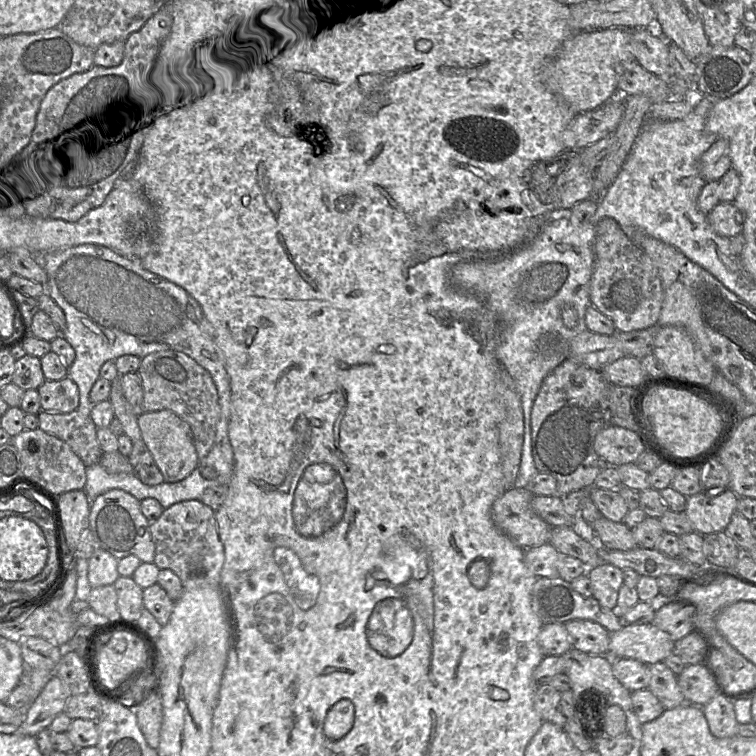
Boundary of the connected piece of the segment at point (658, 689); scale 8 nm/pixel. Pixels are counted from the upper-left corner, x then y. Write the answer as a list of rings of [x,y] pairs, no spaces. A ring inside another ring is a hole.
[[[663,662],[648,665],[650,681],[648,689],[658,698],[665,709],[686,704],[676,674]]]

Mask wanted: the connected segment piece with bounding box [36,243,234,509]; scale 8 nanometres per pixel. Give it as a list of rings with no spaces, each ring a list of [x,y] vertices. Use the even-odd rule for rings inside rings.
[[[85,243],[77,246],[72,246],[66,249],[60,249],[54,252],[50,253],[45,253],[45,254],[36,254],[41,256],[41,262],[42,266],[44,267],[46,273],[47,273],[47,282],[46,282],[46,292],[52,297],[52,299],[57,303],[57,305],[63,310],[66,318],[66,327],[61,333],[63,337],[71,344],[71,346],[75,350],[75,359],[72,365],[68,369],[68,375],[70,379],[72,379],[78,386],[79,388],[79,406],[76,410],[81,412],[83,415],[90,416],[91,410],[94,406],[94,403],[91,402],[90,400],[90,391],[95,384],[96,380],[100,378],[100,369],[103,366],[103,364],[108,361],[108,360],[116,360],[117,358],[130,354],[130,355],[136,355],[140,357],[141,359],[147,356],[148,354],[154,353],[154,352],[159,352],[162,350],[177,350],[185,353],[192,359],[194,359],[200,366],[202,366],[206,371],[209,372],[211,375],[217,391],[218,391],[218,397],[219,397],[219,405],[220,405],[220,417],[219,421],[216,426],[216,436],[214,440],[214,445],[211,448],[210,452],[208,455],[203,459],[199,460],[200,467],[210,467],[213,468],[216,473],[218,474],[217,478],[208,480],[204,478],[201,475],[200,469],[196,468],[194,469],[185,479],[175,482],[175,483],[168,483],[168,482],[163,482],[162,484],[156,485],[156,486],[148,486],[140,481],[140,479],[137,477],[135,473],[119,473],[119,474],[110,474],[108,473],[99,463],[93,464],[91,466],[86,467],[86,484],[84,487],[84,492],[86,493],[89,501],[90,501],[90,508],[92,502],[101,494],[112,490],[112,489],[120,489],[123,491],[126,491],[130,493],[132,496],[134,496],[136,499],[142,501],[146,498],[154,498],[156,499],[164,509],[170,507],[171,505],[182,502],[182,501],[187,501],[187,500],[200,500],[202,494],[204,491],[213,486],[217,485],[224,485],[229,483],[229,480],[232,476],[233,468],[234,468],[234,453],[233,453],[233,448],[229,439],[228,435],[228,423],[230,419],[230,413],[231,413],[231,390],[230,390],[230,381],[229,377],[227,374],[227,371],[224,366],[224,359],[222,352],[218,348],[216,341],[215,341],[215,333],[214,329],[211,325],[211,323],[207,320],[206,316],[204,315],[204,312],[202,310],[202,307],[200,304],[182,287],[176,285],[175,283],[168,281],[167,279],[150,272],[143,268],[138,260],[131,260],[127,257],[124,257],[114,250],[103,246],[103,245],[98,245],[98,244],[92,244],[92,243]]]

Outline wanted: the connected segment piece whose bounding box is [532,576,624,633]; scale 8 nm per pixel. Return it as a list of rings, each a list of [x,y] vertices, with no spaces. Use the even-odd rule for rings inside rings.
[[[538,577],[532,588],[533,607],[540,616],[543,625],[549,623],[565,624],[571,620],[590,620],[600,624],[609,633],[620,630],[624,622],[618,610],[602,606],[593,596],[584,597],[575,591],[570,582],[558,577]]]

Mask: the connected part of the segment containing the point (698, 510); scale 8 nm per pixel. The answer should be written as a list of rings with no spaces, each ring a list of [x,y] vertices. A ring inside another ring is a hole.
[[[730,488],[717,490],[703,490],[702,492],[687,497],[684,513],[693,524],[694,532],[703,536],[723,532],[729,525],[734,513],[737,512],[739,496]]]

